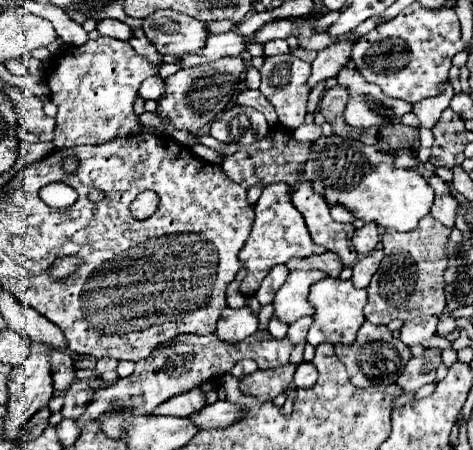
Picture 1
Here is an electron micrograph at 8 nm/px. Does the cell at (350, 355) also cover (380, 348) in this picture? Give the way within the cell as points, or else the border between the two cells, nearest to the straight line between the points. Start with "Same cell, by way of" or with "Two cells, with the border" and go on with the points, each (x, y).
Same cell, by way of (365, 351)

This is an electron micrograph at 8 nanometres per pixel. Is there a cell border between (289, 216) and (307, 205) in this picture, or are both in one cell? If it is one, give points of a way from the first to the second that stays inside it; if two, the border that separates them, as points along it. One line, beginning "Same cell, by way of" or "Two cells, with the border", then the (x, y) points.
Two cells, with the border (291, 195), (292, 204), (304, 217), (312, 240), (317, 245), (327, 248), (327, 251)

